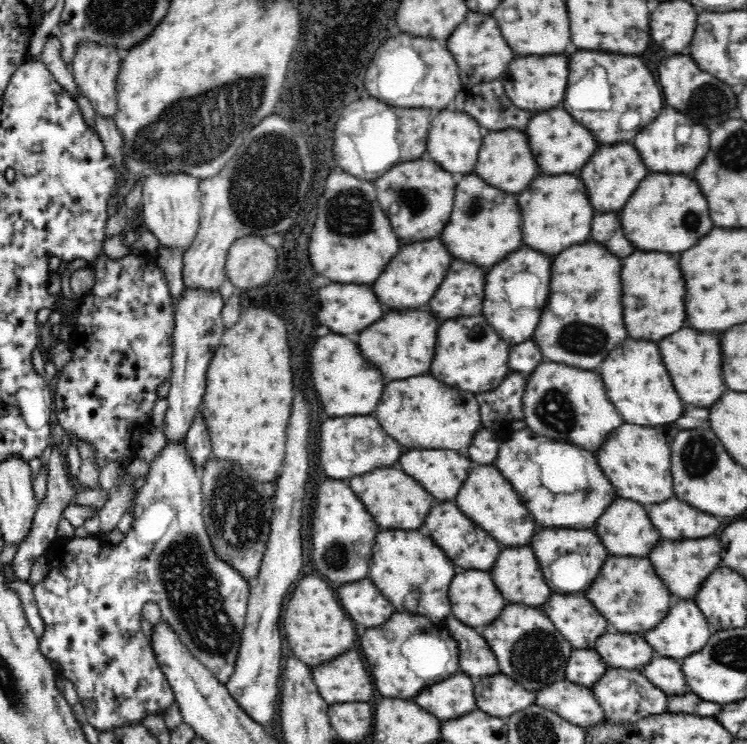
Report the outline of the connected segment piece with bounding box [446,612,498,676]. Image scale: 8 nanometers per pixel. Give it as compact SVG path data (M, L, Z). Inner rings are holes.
M452 612L446 616L446 622L460 646L460 670L468 676L498 674L498 660L482 636L474 628L456 620Z

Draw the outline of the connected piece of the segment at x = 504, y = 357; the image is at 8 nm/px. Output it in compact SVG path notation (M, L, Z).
M468 316L468 318L452 318L446 320L440 328L440 342L436 346L436 362L432 364L432 374L436 378L444 378L444 382L452 386L460 386L462 390L481 393L500 386L510 372L510 344L502 340L500 335L484 316Z

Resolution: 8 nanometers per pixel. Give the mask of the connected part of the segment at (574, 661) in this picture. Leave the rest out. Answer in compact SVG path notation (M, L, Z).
M574 650L568 660L566 678L582 686L592 686L606 672L608 672L608 666L596 650Z

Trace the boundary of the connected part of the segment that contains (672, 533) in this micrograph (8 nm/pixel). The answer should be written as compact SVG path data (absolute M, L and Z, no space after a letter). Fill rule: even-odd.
M678 498L652 506L652 522L660 530L662 538L684 540L684 538L706 538L718 532L720 520L706 514Z

